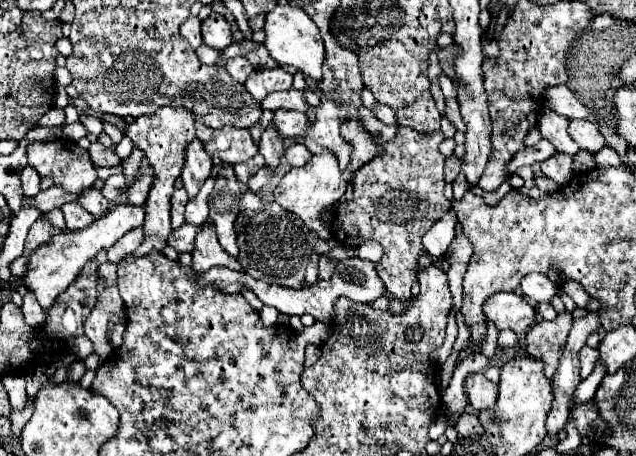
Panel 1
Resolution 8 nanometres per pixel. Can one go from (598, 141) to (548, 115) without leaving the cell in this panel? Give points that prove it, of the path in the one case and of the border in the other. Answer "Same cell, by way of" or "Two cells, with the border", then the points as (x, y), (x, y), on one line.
Two cells, with the border (571, 119), (567, 131), (568, 134), (571, 136), (571, 139), (575, 141), (575, 143), (579, 146), (580, 150)

